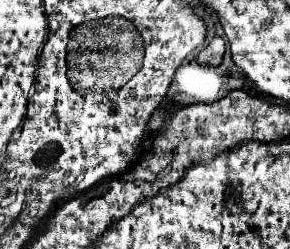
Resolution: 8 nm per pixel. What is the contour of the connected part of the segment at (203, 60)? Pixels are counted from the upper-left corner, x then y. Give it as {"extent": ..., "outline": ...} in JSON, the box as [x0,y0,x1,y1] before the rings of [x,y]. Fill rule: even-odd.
{"extent":[197,37,225,67],"outline":[[[215,37],[211,39],[211,43],[205,49],[199,51],[197,61],[203,67],[217,67],[223,59],[223,53],[225,53],[225,41],[221,37]]]}

